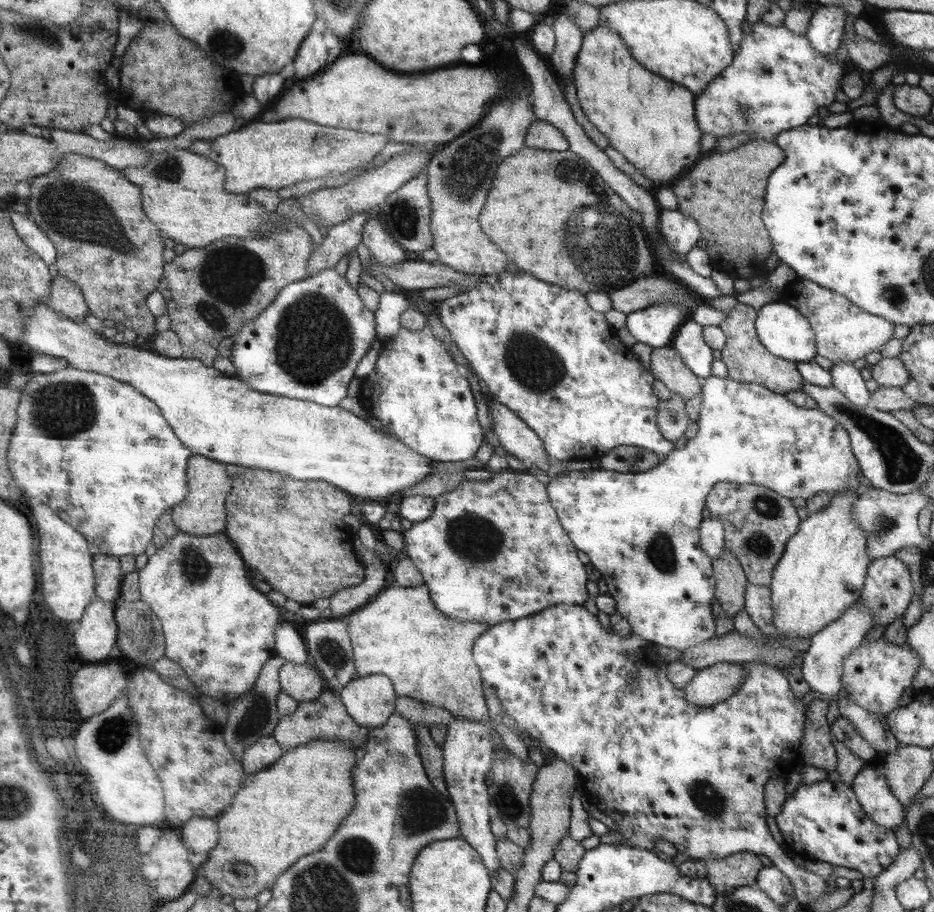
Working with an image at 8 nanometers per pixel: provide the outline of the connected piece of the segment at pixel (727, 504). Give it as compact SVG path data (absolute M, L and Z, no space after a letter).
M720 482L706 501L707 517L719 518L725 528L725 548L730 549L743 566L747 581L768 587L786 543L801 523L796 506L769 487L756 484Z

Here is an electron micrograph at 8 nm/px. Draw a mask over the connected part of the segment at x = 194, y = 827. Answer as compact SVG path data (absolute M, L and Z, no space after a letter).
M194 817L180 828L185 845L194 853L210 853L218 844L218 826L215 819Z

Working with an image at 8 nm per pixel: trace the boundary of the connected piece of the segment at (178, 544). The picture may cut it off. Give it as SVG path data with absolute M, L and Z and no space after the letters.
M178 531L164 546L157 547L144 567L137 570L141 601L160 618L165 635L165 656L177 662L203 695L232 701L248 692L258 680L261 669L276 655L276 630L280 610L256 590L246 572L246 564L232 539L224 533L198 536Z

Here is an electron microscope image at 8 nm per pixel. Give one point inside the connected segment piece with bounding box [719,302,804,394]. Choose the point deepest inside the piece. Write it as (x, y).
(747, 359)

